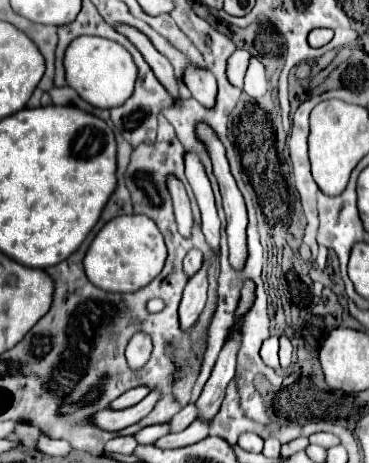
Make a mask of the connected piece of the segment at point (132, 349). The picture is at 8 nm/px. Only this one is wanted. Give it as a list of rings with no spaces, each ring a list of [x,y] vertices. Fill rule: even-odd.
[[[145,332],[133,334],[133,338],[131,338],[129,344],[127,344],[127,352],[125,352],[129,366],[131,366],[133,370],[141,368],[141,366],[149,360],[151,350],[153,350],[153,342],[151,342],[151,338],[149,338]]]

